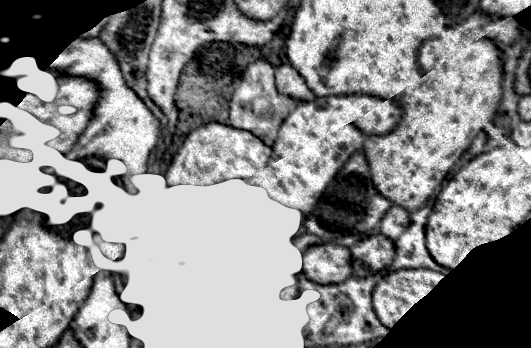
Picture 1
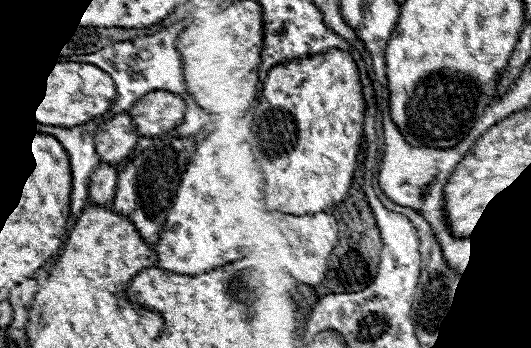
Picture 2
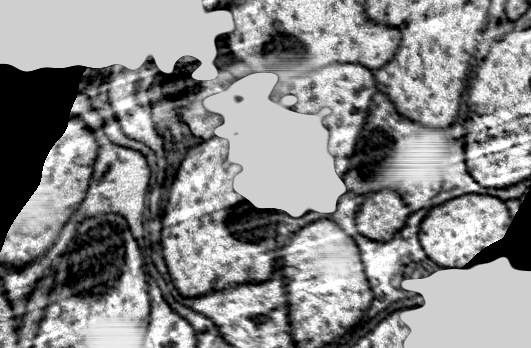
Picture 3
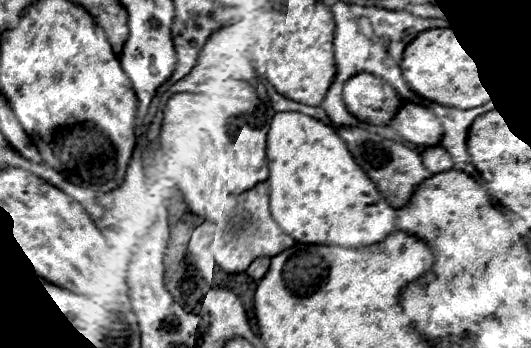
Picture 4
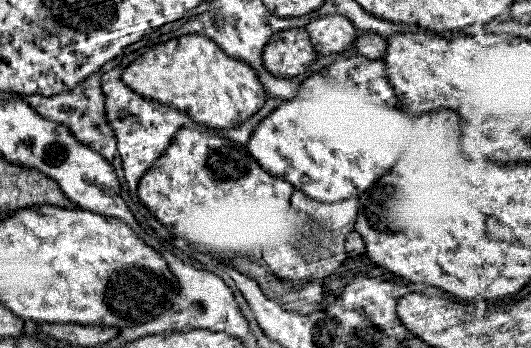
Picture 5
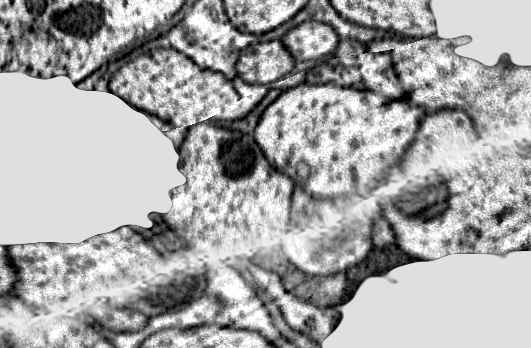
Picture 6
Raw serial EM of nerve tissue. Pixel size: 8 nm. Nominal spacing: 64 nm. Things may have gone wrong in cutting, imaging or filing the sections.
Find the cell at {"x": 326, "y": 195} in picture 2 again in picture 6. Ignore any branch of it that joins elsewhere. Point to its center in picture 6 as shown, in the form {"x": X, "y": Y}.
{"x": 219, "y": 191}

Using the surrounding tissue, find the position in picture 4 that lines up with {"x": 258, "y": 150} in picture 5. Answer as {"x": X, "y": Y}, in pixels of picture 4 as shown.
{"x": 279, "y": 128}

